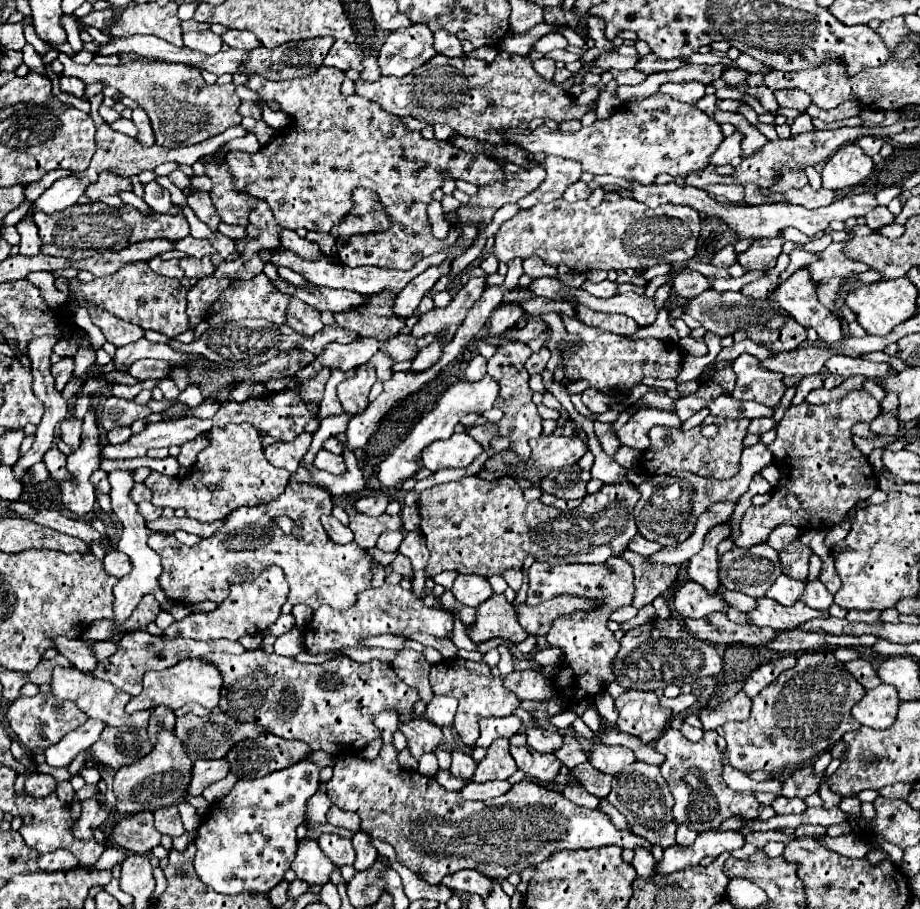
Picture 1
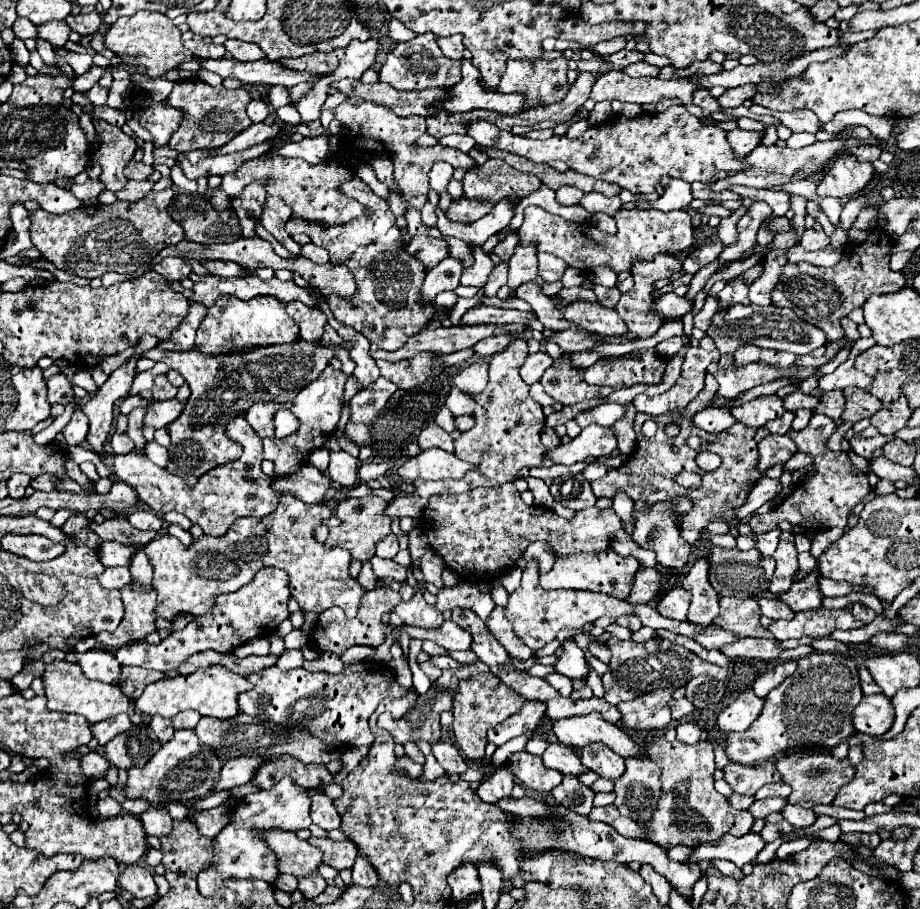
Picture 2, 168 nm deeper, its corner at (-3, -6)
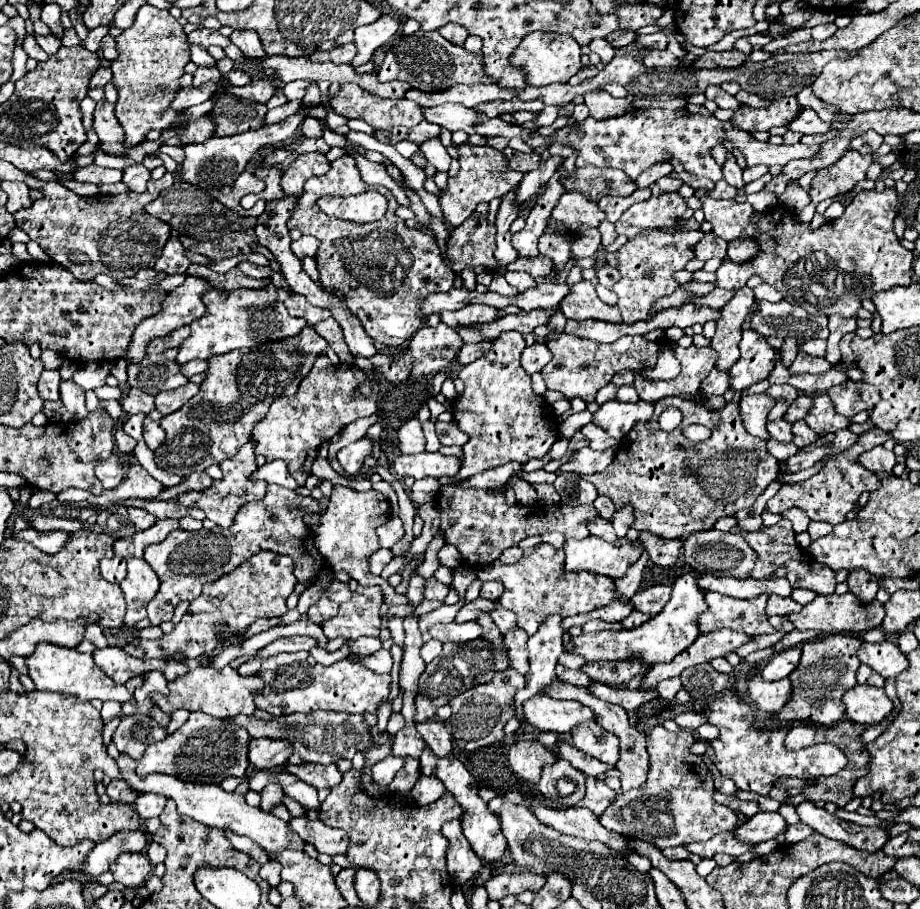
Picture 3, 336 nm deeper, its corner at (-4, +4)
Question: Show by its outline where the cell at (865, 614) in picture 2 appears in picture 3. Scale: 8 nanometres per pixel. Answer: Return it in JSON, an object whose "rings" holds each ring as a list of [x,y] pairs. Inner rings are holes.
{"rings":[[[856,569],[856,571],[850,571],[850,577],[848,577],[848,587],[850,591],[864,603],[868,601],[874,601],[876,597],[876,591],[880,589],[878,585],[878,577],[864,571],[864,569]]]}

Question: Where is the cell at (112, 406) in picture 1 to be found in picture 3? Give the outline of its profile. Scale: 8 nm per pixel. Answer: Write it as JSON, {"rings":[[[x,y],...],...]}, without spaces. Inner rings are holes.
{"rings":[[[186,383],[178,389],[172,389],[172,391],[164,391],[164,393],[158,393],[156,395],[156,409],[162,413],[162,415],[170,415],[174,413],[176,409],[180,409],[190,397],[194,397],[198,393],[198,385],[194,383]]]}

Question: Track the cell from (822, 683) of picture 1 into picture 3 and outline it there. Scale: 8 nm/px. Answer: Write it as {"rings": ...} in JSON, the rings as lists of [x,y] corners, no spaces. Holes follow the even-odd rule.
{"rings":[[[836,633],[818,641],[804,643],[800,665],[788,677],[792,681],[792,701],[788,701],[788,705],[784,705],[780,713],[774,713],[766,721],[766,725],[780,727],[782,723],[800,721],[800,723],[828,727],[844,719],[842,695],[856,685],[856,671],[860,667],[856,651],[860,649],[860,645],[862,641],[850,633]]]}

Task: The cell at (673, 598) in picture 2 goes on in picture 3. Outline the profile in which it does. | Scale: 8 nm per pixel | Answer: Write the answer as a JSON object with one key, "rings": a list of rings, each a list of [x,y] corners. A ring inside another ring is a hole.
{"rings":[[[666,583],[666,585],[652,585],[652,587],[646,587],[646,589],[638,591],[632,597],[632,603],[634,603],[634,607],[638,611],[654,617],[668,603],[670,593],[672,593],[672,585],[670,583]]]}

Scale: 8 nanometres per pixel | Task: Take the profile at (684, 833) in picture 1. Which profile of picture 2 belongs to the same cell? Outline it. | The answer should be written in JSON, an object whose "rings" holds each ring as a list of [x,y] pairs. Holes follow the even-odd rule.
{"rings":[[[679,845],[679,847],[673,847],[671,851],[667,851],[667,857],[669,857],[671,861],[689,863],[689,857],[691,857],[691,853],[693,853],[693,847],[683,847],[683,845]]]}

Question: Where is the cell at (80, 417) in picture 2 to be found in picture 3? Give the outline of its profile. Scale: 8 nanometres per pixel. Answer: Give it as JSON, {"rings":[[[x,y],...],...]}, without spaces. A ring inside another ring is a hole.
{"rings":[[[74,381],[60,383],[60,401],[74,415],[74,421],[82,421],[90,413],[84,403],[84,389],[80,389]]]}

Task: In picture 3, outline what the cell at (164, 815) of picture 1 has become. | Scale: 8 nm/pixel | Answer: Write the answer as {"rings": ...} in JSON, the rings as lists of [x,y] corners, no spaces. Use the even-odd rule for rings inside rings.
{"rings":[[[144,793],[136,799],[134,809],[142,819],[150,819],[150,817],[158,817],[166,807],[166,799],[154,793]]]}

